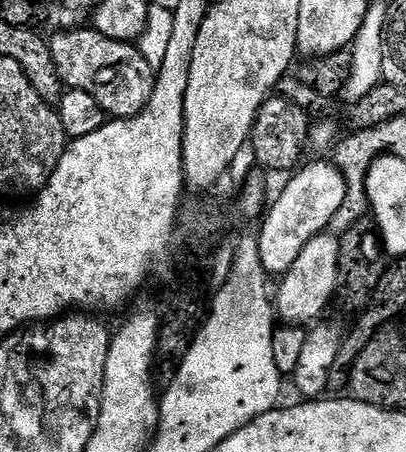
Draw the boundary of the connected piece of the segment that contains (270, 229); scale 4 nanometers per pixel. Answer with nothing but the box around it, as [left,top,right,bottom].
[257,160,346,274]

